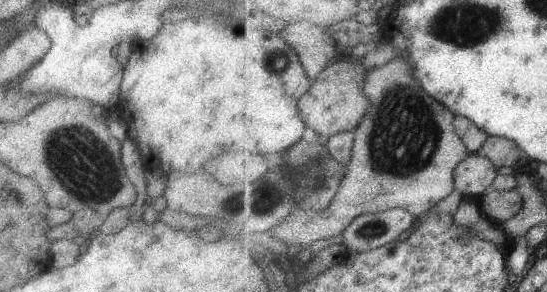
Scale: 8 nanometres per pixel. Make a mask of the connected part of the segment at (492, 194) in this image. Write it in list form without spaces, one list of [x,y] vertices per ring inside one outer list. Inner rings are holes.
[[[516,188],[510,191],[487,191],[478,201],[476,197],[462,195],[462,201],[475,201],[480,203],[484,218],[491,221],[506,221],[512,219],[522,209],[522,195]]]

